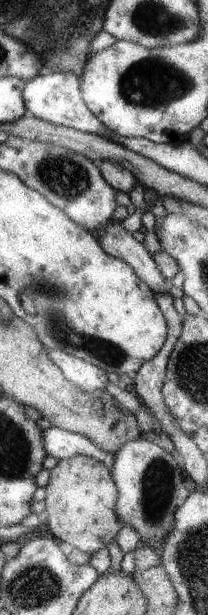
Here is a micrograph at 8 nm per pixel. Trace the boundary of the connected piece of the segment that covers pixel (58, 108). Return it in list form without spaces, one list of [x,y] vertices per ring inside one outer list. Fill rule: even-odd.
[[[51,71],[37,75],[23,88],[23,98],[27,112],[35,118],[54,124],[55,126],[71,127],[75,130],[99,135],[109,141],[112,137],[104,124],[89,110],[84,101],[80,78],[71,71]]]

